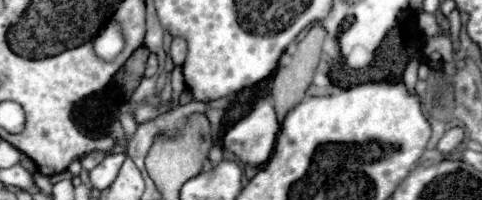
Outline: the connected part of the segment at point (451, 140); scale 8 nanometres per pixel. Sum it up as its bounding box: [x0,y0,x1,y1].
[436,127,464,155]

